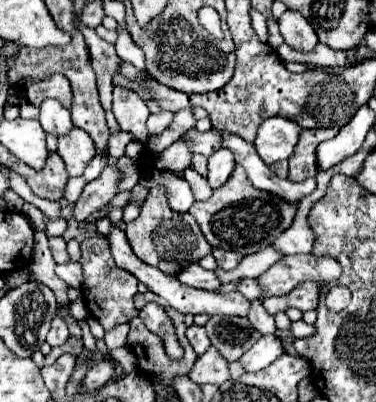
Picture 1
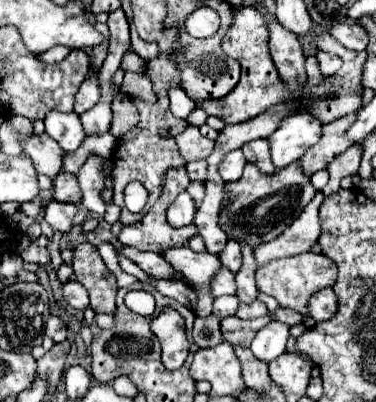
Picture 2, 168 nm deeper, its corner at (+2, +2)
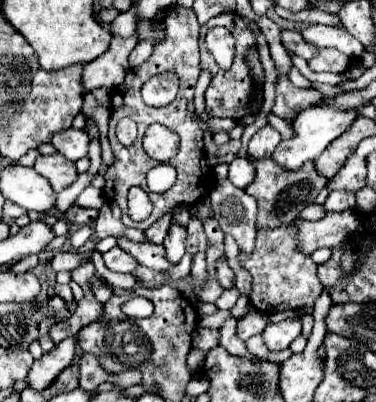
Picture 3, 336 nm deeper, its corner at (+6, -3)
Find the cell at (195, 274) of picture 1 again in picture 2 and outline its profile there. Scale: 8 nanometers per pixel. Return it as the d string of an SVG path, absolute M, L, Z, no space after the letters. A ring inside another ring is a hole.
M122 247L120 251L122 251L122 255L126 255L130 261L134 261L140 269L144 269L152 277L162 277L162 279L180 277L180 281L184 281L184 277L170 263L166 263L160 253L154 253L154 251L140 253L140 251L132 249L132 247Z

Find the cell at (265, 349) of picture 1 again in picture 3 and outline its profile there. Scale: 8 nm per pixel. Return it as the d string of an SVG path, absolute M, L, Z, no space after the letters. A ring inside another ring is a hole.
M288 318L278 324L268 324L262 332L270 350L284 350L302 334L302 318Z

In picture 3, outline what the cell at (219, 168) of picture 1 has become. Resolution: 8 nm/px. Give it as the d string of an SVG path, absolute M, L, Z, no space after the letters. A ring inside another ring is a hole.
M236 158L230 164L230 172L228 172L228 180L238 186L238 188L246 188L252 180L254 180L254 164L248 158Z

